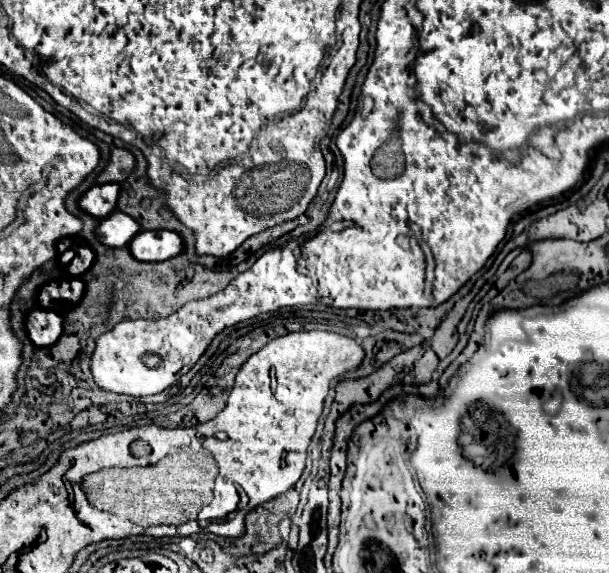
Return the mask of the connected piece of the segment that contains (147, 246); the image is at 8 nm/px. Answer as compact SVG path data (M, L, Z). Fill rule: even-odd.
M140 231L128 245L138 261L166 261L184 253L184 241L176 231Z

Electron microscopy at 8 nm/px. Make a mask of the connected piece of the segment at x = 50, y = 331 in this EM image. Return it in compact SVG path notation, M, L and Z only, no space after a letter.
M34 309L28 313L26 329L36 347L48 347L58 341L64 331L64 317L54 311Z

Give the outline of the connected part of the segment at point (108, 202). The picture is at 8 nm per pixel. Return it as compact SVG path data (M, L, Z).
M106 183L106 185L94 185L82 199L80 199L80 207L84 211L88 211L90 215L104 219L108 217L112 211L116 211L118 207L118 191L120 185L118 183Z

